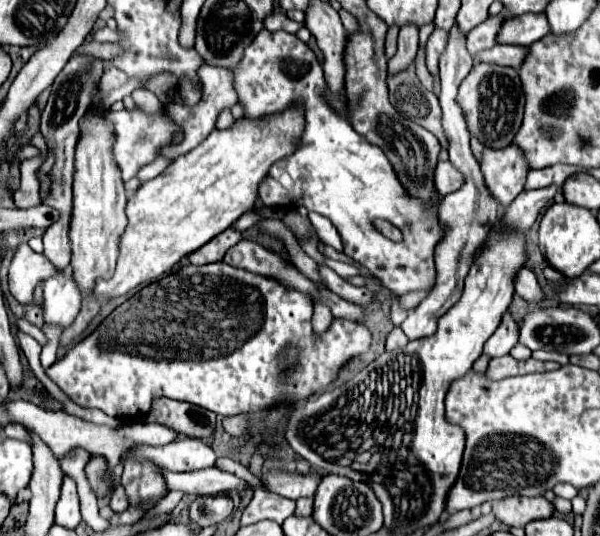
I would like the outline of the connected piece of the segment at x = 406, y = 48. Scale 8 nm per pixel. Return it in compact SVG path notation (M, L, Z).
M406 25L404 29L400 29L398 51L388 61L388 71L394 73L394 71L406 67L416 57L416 51L418 51L418 29L414 25Z

